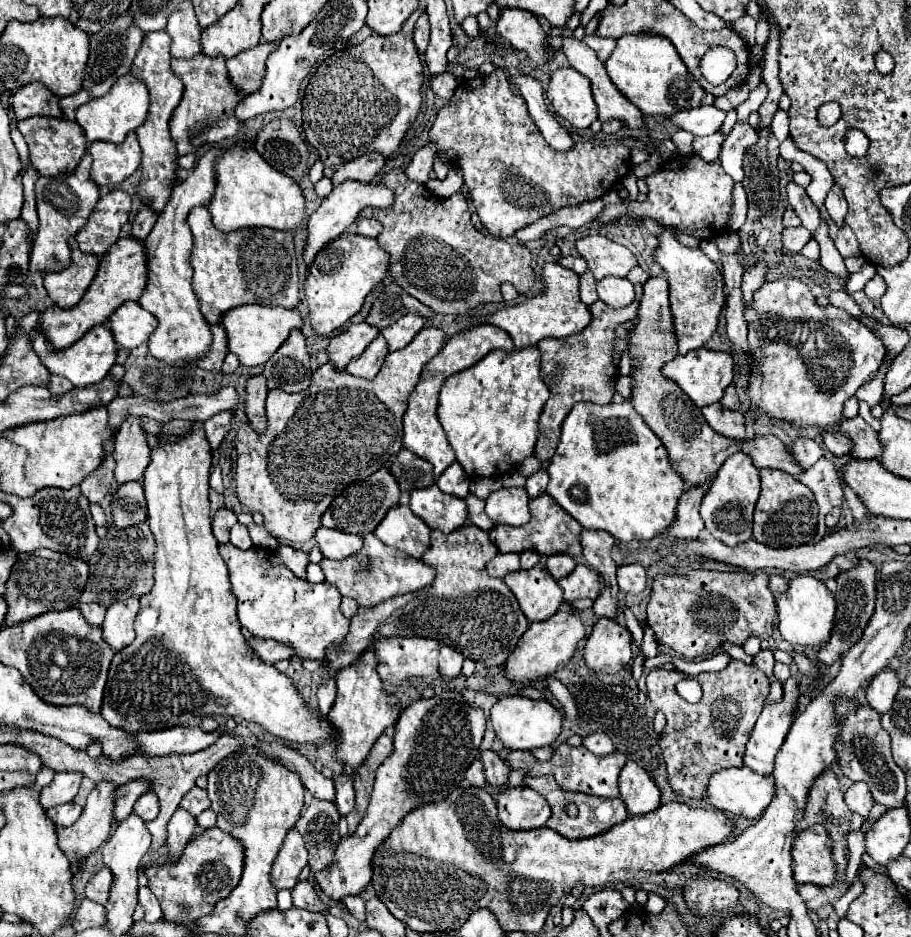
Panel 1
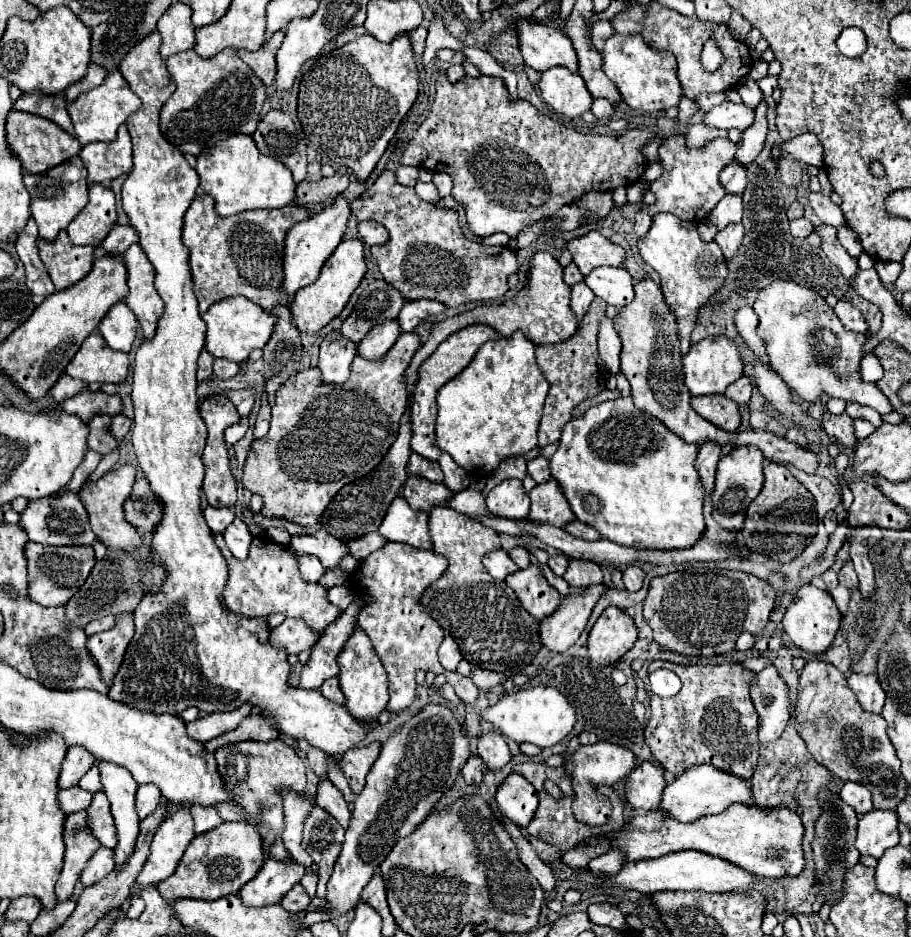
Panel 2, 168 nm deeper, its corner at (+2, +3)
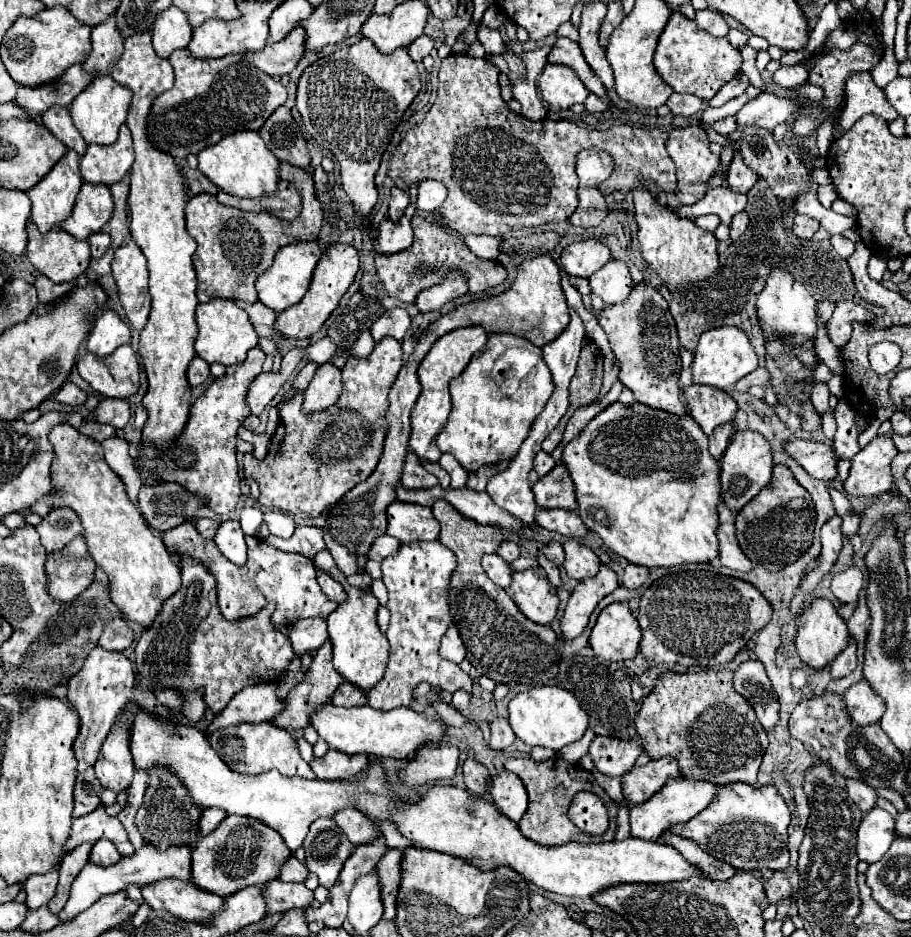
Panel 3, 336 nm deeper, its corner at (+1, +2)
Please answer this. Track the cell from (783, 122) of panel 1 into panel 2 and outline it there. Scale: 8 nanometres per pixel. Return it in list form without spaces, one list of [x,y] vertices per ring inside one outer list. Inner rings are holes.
[[[766,76],[756,81],[769,107],[775,108],[777,103],[772,98],[773,91],[778,87],[778,77]]]

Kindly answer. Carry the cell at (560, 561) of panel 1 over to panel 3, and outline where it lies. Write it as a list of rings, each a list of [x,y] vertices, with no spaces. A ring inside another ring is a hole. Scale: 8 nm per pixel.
[[[549,541],[549,543],[545,543],[545,547],[543,547],[543,555],[545,555],[549,561],[553,561],[557,567],[561,567],[563,561],[565,561],[563,545],[561,545],[559,541]]]

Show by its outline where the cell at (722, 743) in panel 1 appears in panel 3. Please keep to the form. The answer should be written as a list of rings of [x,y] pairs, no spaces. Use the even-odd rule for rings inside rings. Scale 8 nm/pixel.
[[[719,669],[719,671],[699,671],[699,673],[663,673],[635,715],[635,729],[641,737],[643,749],[649,753],[651,759],[661,757],[675,757],[683,777],[709,781],[713,785],[727,785],[727,783],[757,783],[757,771],[761,765],[761,757],[767,745],[767,733],[763,725],[757,721],[753,707],[733,689],[733,671]]]

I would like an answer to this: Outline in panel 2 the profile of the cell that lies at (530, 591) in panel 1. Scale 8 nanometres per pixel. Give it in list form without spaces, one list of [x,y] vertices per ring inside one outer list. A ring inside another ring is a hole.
[[[530,564],[528,568],[506,576],[506,582],[516,592],[526,612],[532,614],[536,620],[550,616],[560,604],[558,590],[548,584],[538,564]]]

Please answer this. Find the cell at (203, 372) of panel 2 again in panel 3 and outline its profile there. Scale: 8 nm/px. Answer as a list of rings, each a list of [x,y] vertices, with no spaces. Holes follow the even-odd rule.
[[[193,357],[193,361],[189,363],[189,369],[187,369],[187,379],[189,379],[191,387],[205,383],[209,379],[209,365],[205,361],[201,361],[201,357]]]

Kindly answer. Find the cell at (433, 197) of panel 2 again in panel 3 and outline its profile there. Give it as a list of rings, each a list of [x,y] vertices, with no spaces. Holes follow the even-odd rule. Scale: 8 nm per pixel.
[[[414,202],[405,209],[405,213],[401,215],[399,221],[385,219],[379,225],[377,245],[375,245],[377,253],[385,253],[385,255],[399,253],[399,251],[405,251],[413,245],[413,229],[411,229],[409,221],[415,215],[416,210],[417,204]]]

